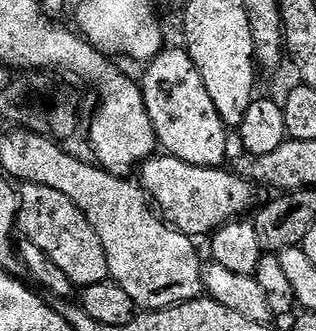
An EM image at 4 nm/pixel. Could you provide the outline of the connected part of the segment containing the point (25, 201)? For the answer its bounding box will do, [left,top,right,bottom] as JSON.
[18,183,109,288]

